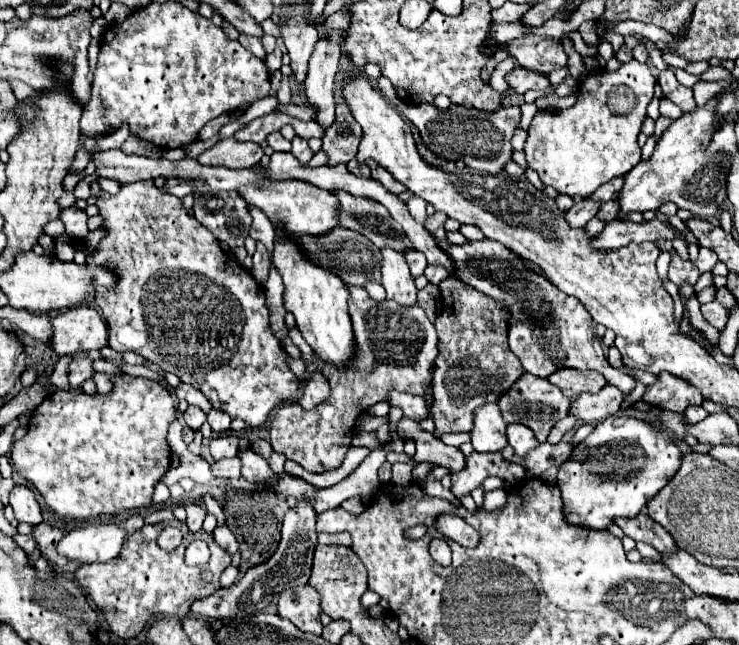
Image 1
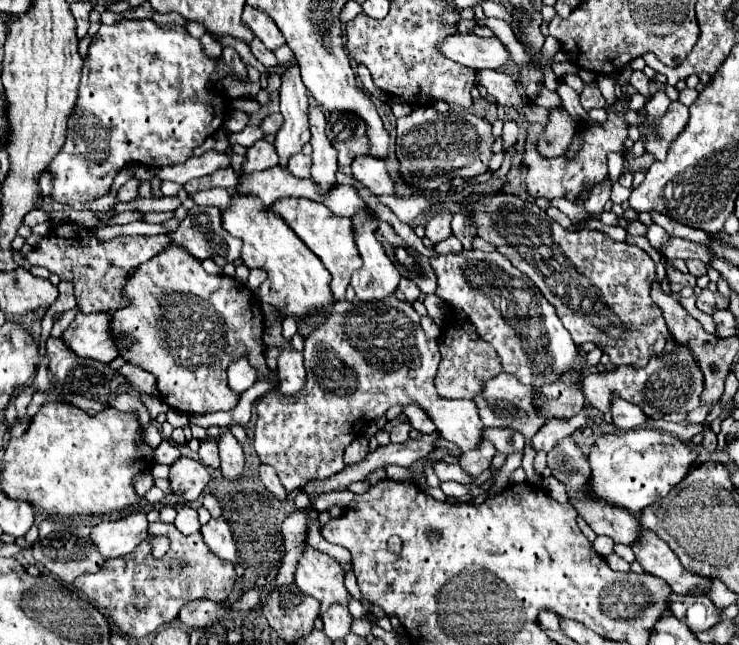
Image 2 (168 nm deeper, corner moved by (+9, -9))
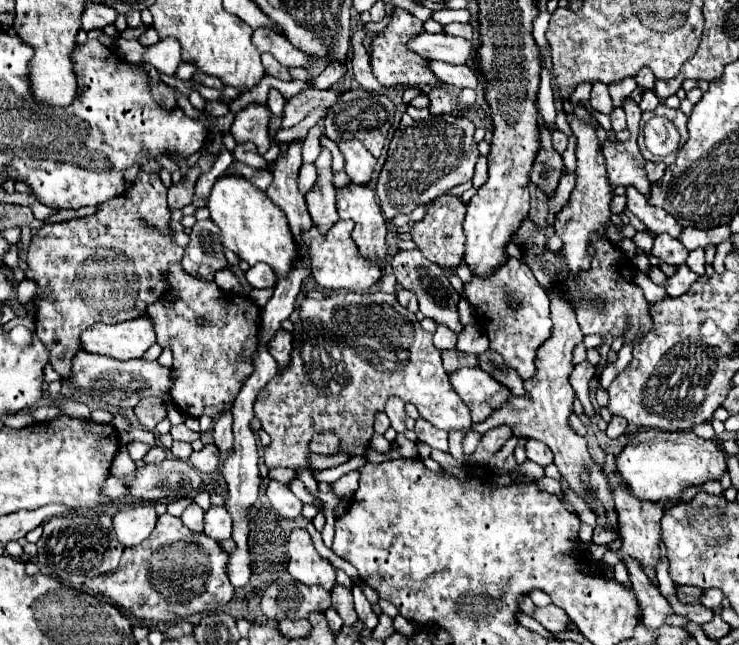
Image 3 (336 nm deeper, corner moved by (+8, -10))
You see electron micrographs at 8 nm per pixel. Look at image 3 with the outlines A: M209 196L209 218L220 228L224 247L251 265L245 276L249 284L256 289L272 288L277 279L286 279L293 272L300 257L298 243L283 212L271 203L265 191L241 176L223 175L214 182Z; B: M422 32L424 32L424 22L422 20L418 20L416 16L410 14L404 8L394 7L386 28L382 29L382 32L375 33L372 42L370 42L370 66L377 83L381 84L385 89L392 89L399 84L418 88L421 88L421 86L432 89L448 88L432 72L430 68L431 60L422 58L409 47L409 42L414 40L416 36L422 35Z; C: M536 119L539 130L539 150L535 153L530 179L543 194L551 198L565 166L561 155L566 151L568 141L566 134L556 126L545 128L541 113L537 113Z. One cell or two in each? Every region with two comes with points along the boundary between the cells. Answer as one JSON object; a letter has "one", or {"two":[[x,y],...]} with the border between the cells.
{"A":{"two":[[251,265],[255,262],[265,263],[273,271],[276,279]]},"B":"one","C":{"two":[[549,129],[552,146],[560,155]]}}

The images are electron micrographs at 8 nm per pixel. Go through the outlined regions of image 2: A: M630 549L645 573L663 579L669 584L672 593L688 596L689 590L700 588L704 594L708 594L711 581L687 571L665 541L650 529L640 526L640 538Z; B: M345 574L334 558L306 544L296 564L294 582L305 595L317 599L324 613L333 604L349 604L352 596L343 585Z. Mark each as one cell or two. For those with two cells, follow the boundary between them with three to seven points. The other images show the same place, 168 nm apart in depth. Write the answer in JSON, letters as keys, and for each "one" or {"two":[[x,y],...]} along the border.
{"A":"one","B":"one"}

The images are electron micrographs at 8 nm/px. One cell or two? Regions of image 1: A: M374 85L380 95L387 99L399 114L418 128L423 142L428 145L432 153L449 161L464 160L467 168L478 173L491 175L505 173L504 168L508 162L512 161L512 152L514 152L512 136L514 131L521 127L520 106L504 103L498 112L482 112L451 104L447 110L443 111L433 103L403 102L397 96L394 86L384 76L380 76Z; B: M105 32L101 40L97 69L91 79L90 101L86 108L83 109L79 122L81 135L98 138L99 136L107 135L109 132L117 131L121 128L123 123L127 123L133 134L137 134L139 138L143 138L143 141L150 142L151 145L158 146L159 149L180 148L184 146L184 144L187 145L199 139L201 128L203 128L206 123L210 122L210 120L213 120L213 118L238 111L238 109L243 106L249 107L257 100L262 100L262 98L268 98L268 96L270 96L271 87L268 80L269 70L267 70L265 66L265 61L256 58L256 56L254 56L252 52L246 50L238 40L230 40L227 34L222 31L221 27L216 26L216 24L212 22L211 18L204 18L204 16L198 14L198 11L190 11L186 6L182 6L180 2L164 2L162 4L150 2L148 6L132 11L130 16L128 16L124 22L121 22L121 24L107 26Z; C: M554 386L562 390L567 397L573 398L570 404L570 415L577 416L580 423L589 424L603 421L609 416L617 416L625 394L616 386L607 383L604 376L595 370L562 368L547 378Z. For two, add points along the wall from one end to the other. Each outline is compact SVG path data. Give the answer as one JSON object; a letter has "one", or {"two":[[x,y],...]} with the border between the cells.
{"A":"one","B":"one","C":{"two":[[606,382],[596,392],[580,392],[573,399]]}}

